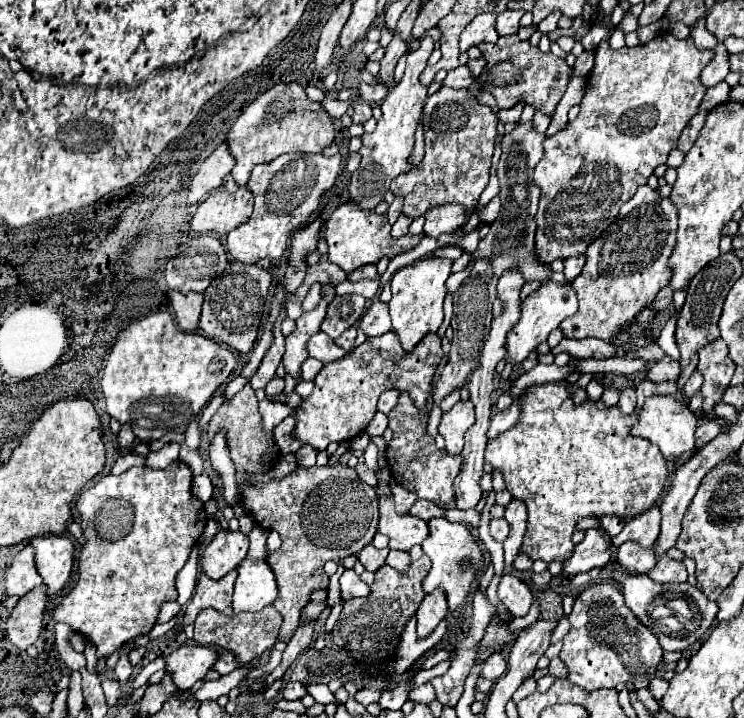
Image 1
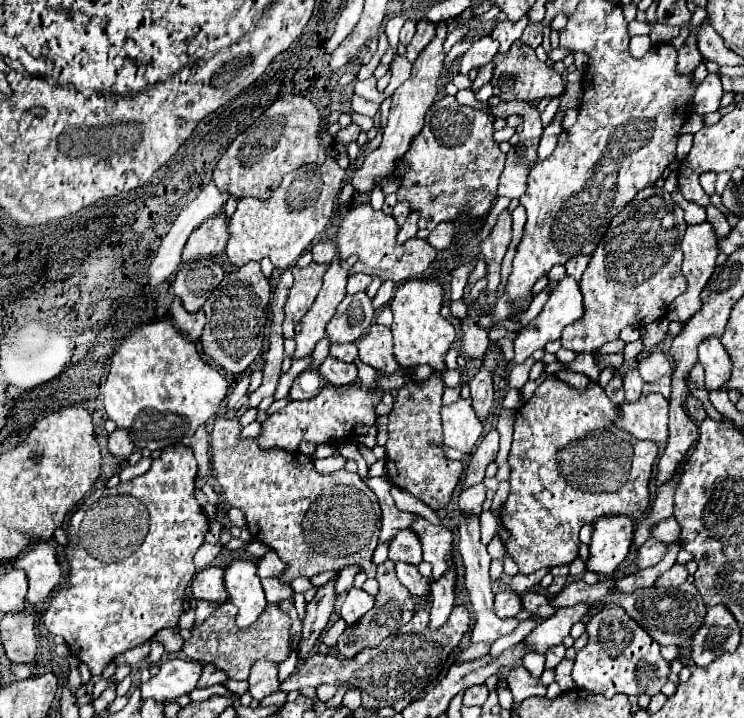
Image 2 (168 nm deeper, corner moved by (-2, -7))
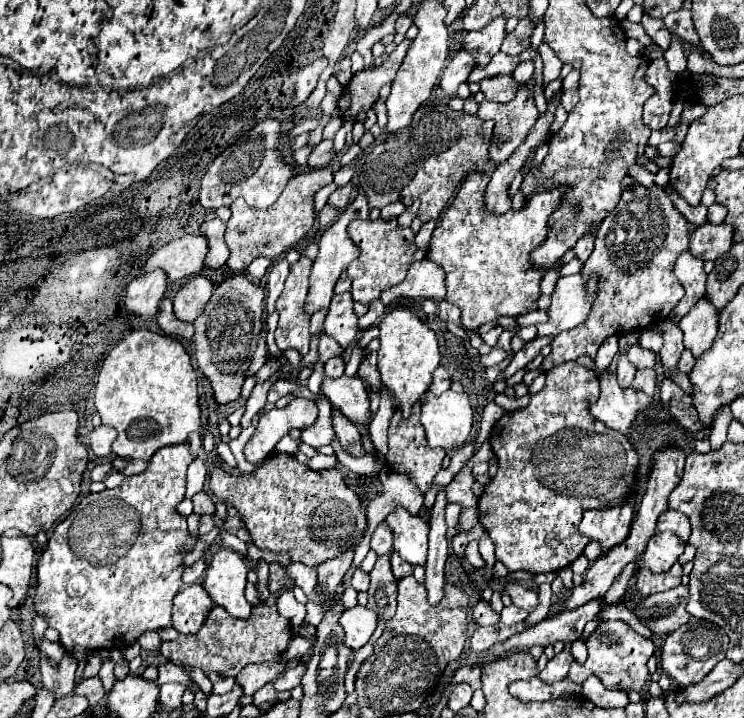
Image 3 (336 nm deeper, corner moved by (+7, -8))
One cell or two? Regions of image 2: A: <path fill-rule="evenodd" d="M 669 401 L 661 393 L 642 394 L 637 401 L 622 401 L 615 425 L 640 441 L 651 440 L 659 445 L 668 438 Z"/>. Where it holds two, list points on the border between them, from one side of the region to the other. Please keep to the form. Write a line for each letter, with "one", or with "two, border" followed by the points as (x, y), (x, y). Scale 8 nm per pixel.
A: one

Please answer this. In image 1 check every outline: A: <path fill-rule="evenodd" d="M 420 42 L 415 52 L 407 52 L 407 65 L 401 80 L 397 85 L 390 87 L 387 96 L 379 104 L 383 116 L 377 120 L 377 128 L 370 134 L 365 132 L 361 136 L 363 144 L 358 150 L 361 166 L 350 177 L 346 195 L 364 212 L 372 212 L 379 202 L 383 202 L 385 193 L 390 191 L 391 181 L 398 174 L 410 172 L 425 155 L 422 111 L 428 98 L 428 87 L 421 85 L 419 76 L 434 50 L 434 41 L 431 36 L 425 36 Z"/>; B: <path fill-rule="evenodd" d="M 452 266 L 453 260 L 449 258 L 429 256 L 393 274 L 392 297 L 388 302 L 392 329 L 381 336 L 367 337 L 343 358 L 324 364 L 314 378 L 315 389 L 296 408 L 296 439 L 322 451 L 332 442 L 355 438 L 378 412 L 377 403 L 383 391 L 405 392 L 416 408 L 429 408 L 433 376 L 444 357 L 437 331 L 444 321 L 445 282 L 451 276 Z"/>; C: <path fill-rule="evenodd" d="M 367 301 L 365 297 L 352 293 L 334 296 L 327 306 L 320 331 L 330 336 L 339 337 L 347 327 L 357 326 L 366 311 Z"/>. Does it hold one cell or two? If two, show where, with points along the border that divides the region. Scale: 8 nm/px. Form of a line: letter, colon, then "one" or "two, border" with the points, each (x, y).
A: two, border (421, 121), (414, 130), (414, 143), (408, 158), (409, 163), (413, 167)
B: two, border (391, 329), (398, 338), (400, 345), (407, 351), (410, 351), (429, 331), (436, 333)
C: one

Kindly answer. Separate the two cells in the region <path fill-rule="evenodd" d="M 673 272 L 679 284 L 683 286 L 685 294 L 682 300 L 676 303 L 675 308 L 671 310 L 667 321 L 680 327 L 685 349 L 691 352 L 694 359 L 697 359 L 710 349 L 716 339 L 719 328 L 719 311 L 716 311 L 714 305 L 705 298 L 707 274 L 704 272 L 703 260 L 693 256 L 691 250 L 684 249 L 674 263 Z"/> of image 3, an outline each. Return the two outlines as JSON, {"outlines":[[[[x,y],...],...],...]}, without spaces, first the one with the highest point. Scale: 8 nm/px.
{"outlines":[[[[684,249],[674,263],[674,275],[683,286],[685,294],[680,302],[671,310],[667,321],[678,324],[697,302],[706,295],[707,274],[704,272],[703,260],[693,256],[691,250]]],[[[705,297],[683,316],[677,326],[683,333],[685,349],[694,359],[700,358],[712,346],[719,328],[719,311]]]]}

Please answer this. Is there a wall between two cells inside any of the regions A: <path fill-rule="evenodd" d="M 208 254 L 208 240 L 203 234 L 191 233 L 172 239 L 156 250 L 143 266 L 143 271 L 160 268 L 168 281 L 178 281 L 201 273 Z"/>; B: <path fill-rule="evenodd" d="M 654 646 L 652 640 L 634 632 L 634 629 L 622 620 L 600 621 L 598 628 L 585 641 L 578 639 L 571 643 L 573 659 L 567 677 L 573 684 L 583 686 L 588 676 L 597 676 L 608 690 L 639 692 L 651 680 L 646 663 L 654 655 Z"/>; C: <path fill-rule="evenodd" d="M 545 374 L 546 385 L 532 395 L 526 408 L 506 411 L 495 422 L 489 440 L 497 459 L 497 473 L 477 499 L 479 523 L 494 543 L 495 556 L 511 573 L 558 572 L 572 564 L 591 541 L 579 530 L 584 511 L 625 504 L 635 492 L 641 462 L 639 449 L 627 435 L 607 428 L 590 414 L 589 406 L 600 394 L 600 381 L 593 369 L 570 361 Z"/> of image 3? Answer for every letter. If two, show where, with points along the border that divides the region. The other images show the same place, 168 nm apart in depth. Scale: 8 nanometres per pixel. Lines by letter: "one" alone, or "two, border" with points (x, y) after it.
A: one
B: two, border (584, 641), (587, 647), (587, 656), (581, 662), (573, 659)
C: one

